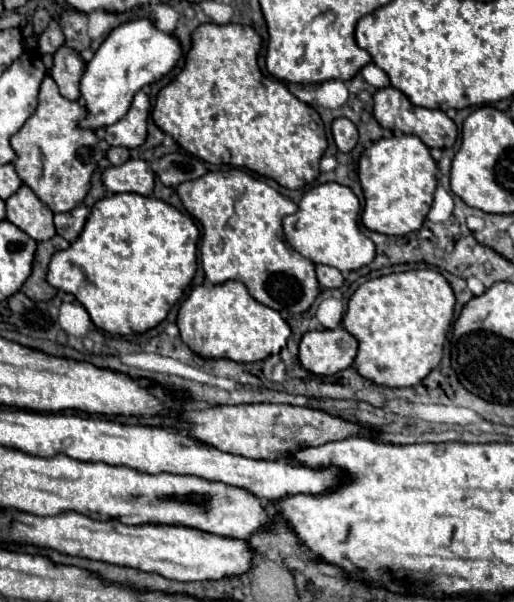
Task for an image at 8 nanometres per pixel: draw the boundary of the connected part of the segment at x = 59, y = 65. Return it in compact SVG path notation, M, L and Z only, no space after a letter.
M61 46L55 54L53 54L53 68L51 68L51 78L57 82L57 86L59 86L59 92L65 96L65 98L69 98L69 100L79 100L79 80L81 80L81 74L69 74L67 70L65 70L65 62L63 62L63 58L65 58L65 54L67 52L73 52L71 48L67 48L67 46Z

